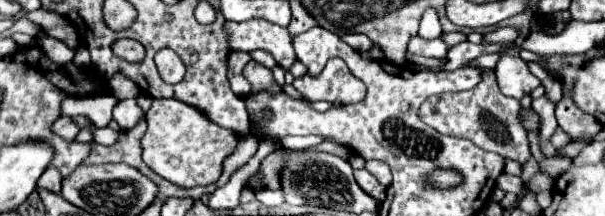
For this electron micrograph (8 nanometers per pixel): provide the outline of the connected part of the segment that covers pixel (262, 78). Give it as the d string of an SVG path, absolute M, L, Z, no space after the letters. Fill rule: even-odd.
M249 61L243 69L243 75L245 79L249 79L251 87L253 87L253 95L255 93L261 93L261 91L267 91L267 93L281 93L281 87L275 83L273 79L273 71L255 63L255 61Z

